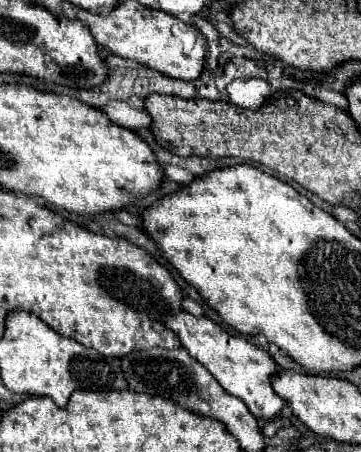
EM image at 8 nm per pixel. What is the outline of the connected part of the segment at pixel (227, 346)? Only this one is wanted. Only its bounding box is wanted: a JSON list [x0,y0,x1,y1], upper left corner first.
[164,312,284,420]

